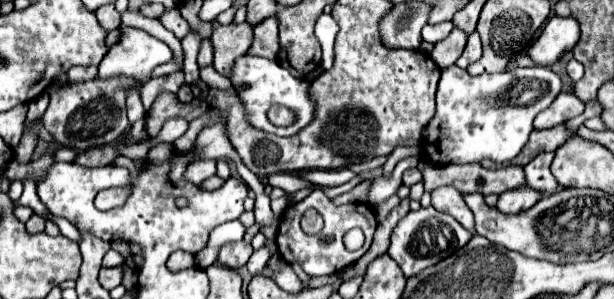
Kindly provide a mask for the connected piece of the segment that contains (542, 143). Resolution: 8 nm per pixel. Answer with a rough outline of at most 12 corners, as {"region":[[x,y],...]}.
{"region":[[564,124],[534,130],[512,164],[526,166],[536,154],[554,152],[572,134]]}

